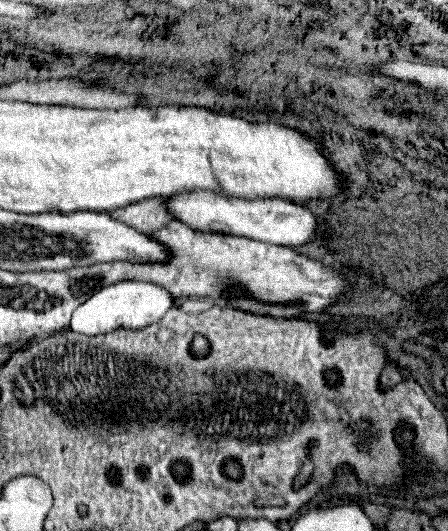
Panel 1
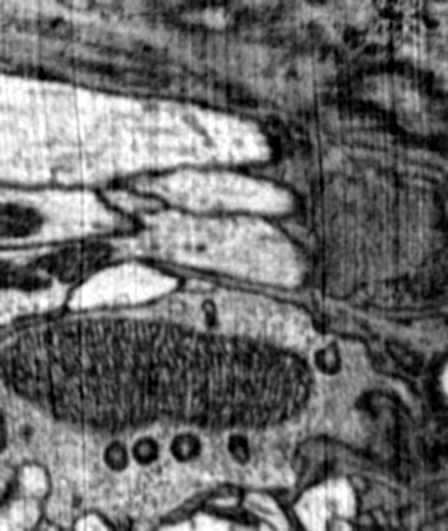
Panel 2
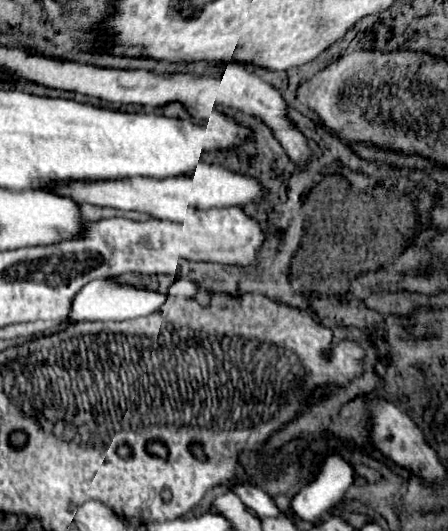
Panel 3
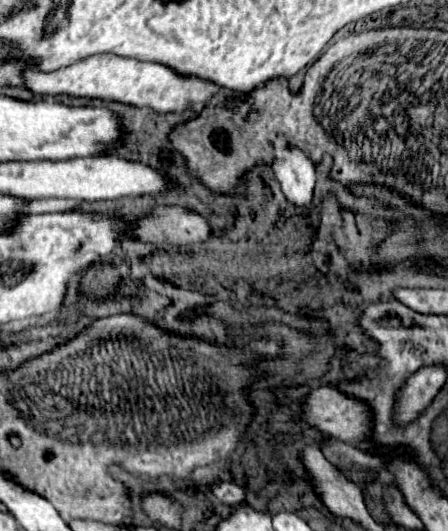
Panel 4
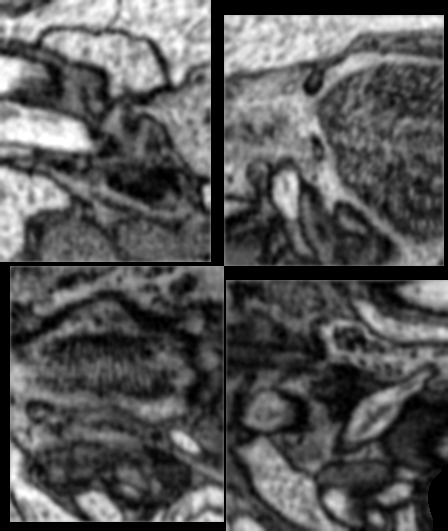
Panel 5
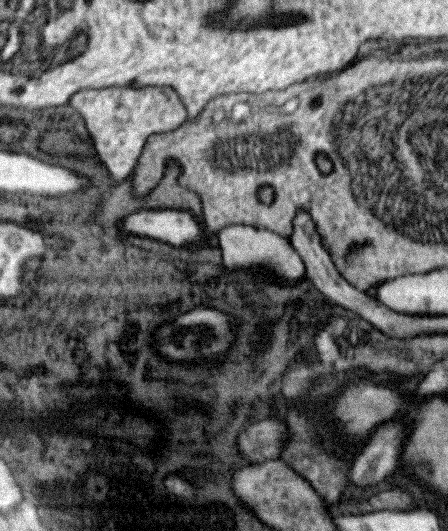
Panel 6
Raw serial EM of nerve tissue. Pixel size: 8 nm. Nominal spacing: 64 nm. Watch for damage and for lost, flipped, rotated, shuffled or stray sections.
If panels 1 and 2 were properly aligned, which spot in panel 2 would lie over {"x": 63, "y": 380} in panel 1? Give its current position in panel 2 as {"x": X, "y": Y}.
{"x": 59, "y": 360}

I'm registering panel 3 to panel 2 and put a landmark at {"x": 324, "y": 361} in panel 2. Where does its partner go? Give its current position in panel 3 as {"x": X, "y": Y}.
{"x": 326, "y": 355}

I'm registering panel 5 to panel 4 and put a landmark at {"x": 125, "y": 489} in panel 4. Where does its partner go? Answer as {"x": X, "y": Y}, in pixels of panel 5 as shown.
{"x": 107, "y": 441}

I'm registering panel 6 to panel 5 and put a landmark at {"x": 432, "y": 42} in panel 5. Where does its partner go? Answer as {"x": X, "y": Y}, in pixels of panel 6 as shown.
{"x": 442, "y": 46}

